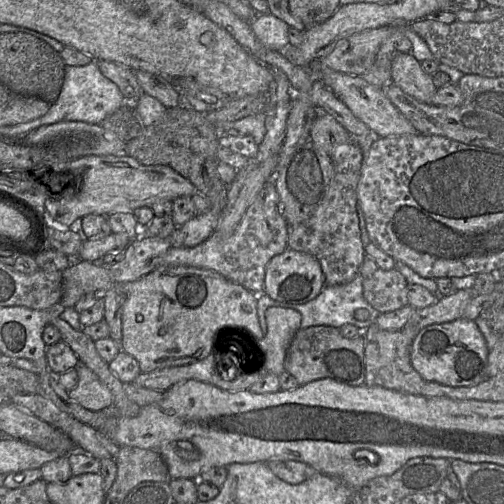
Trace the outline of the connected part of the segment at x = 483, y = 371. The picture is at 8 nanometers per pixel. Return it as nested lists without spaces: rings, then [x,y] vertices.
[[[462,317],[423,328],[411,343],[410,359],[414,369],[427,382],[453,387],[474,386],[490,378],[487,367],[489,352],[475,321]]]

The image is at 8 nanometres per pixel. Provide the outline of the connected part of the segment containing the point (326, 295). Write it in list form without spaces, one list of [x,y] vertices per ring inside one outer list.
[[[358,274],[351,282],[343,285],[325,286],[322,292],[313,300],[304,304],[292,304],[286,302],[279,302],[271,299],[268,295],[262,293],[258,294],[258,317],[262,332],[267,333],[266,312],[270,307],[281,307],[296,310],[301,314],[302,329],[312,326],[332,326],[341,328],[346,324],[359,326],[359,320],[356,318],[355,313],[358,309],[366,309],[369,312],[371,322],[375,322],[380,313],[372,307],[363,297],[363,278]]]

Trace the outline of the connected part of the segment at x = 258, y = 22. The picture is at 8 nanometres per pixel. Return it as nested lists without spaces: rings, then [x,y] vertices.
[[[258,14],[250,25],[256,38],[268,49],[283,52],[289,47],[289,25],[275,16]]]

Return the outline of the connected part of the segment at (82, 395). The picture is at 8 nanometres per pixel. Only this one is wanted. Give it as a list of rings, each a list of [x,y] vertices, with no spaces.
[[[80,361],[77,369],[78,382],[68,392],[69,397],[89,410],[99,411],[110,407],[113,402],[113,396],[107,386]]]

